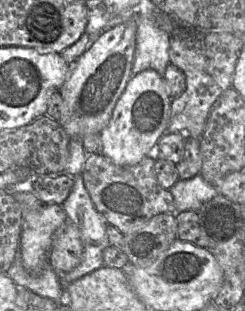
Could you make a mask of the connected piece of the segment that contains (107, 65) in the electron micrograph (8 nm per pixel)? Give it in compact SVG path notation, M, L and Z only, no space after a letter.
M128 20L99 34L95 42L70 64L70 72L60 88L64 114L59 123L72 137L100 134L109 123L113 109L130 77L136 46L137 25Z

